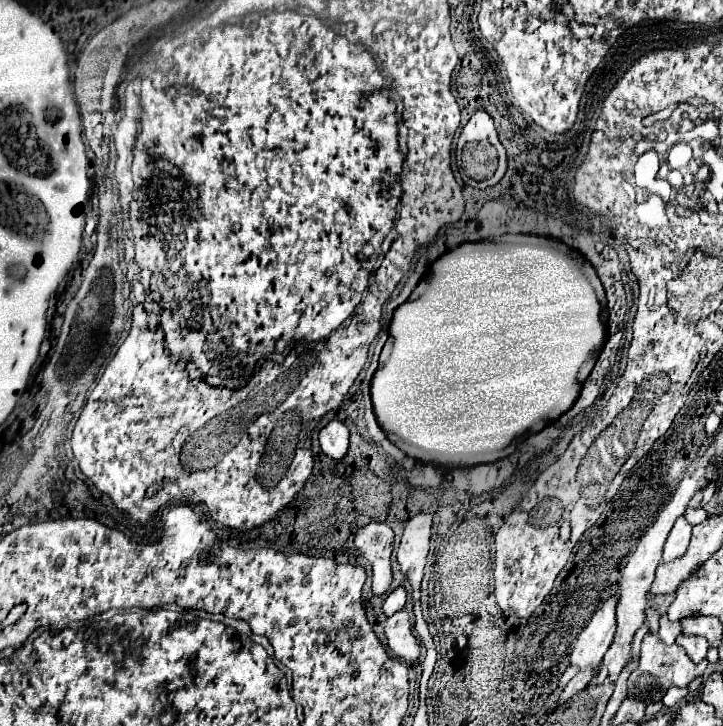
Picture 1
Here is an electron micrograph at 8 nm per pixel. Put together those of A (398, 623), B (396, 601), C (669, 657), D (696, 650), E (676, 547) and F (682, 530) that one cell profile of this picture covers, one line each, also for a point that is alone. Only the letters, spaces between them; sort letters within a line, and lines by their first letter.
A
B
C
D
E F

